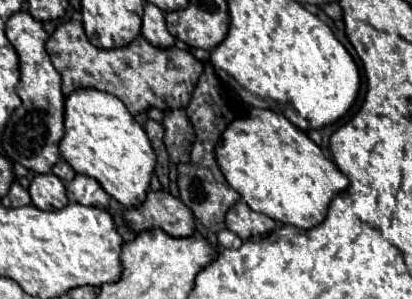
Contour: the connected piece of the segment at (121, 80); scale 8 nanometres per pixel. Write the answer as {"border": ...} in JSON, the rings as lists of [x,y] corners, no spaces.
{"border":[[[70,19],[56,27],[56,31],[46,41],[46,51],[52,65],[62,75],[64,95],[74,93],[76,89],[94,87],[98,91],[106,91],[118,97],[132,115],[148,111],[150,107],[162,111],[174,107],[186,109],[204,69],[192,53],[178,47],[158,49],[150,45],[144,37],[136,37],[130,45],[122,49],[98,49],[88,41],[82,23],[76,19]]]}

